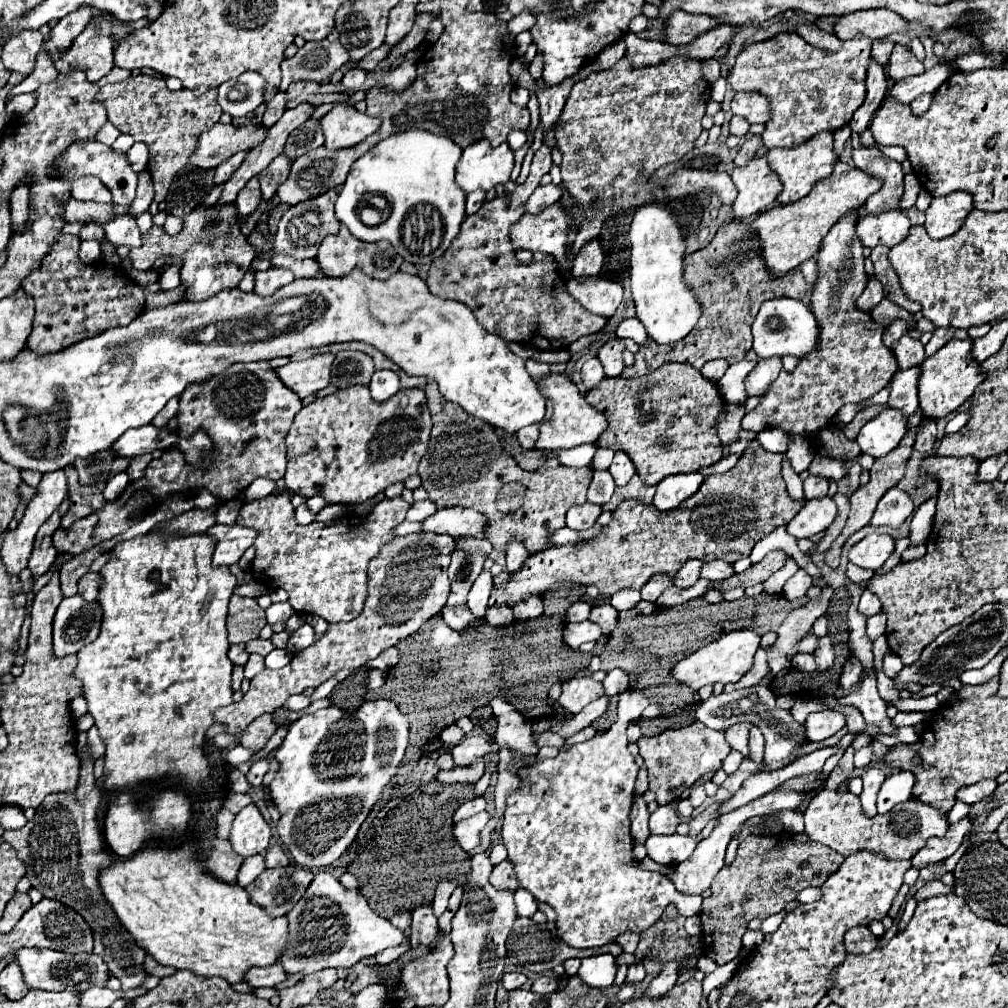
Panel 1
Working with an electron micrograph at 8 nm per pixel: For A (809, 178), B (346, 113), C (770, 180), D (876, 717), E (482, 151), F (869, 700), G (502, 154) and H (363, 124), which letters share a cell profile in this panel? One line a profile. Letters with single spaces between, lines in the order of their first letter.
A
B H
C
D F
E G

